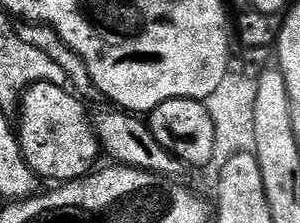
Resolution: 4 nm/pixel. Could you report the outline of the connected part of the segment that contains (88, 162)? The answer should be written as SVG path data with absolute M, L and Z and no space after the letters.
M37 83L24 93L21 102L23 122L17 125L17 136L23 158L36 178L48 177L55 181L51 183L66 183L88 176L96 168L95 160L101 157L101 148L96 126L93 119L91 123L86 108L88 106L74 92L62 85Z

